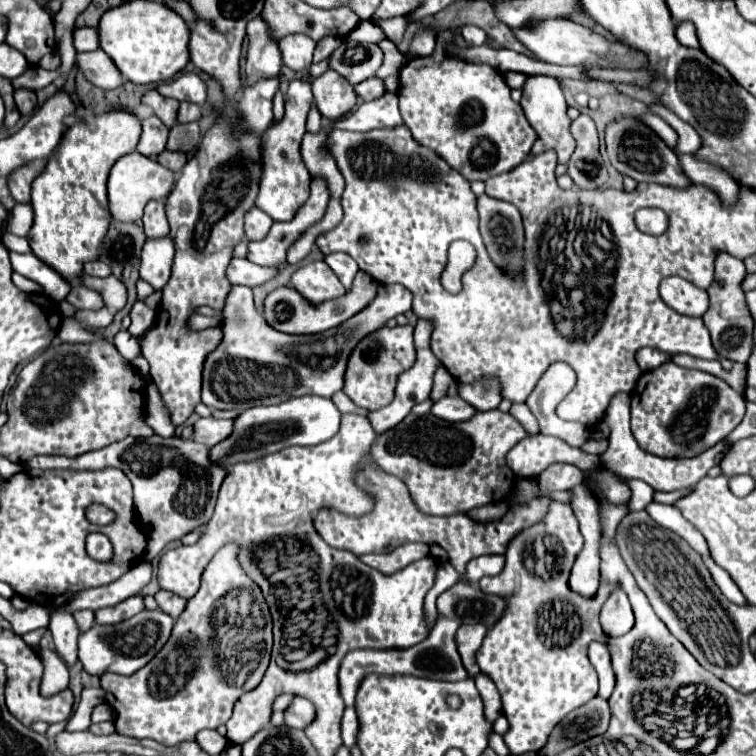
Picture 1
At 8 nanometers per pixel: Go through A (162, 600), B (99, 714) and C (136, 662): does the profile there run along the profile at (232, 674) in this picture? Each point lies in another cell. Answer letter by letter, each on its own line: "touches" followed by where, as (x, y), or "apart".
A: touches (183, 610)
B: touches (111, 709)
C: touches (145, 664)

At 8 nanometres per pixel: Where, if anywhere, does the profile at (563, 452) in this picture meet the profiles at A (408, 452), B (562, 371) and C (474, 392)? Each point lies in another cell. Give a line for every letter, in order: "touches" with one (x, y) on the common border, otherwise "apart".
A: touches (508, 451)
B: touches (560, 440)
C: apart

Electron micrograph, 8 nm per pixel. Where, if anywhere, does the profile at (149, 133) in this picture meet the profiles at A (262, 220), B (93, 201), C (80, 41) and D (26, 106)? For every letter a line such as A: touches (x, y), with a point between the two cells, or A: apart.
A: apart
B: touches (140, 133)
C: apart
D: apart

